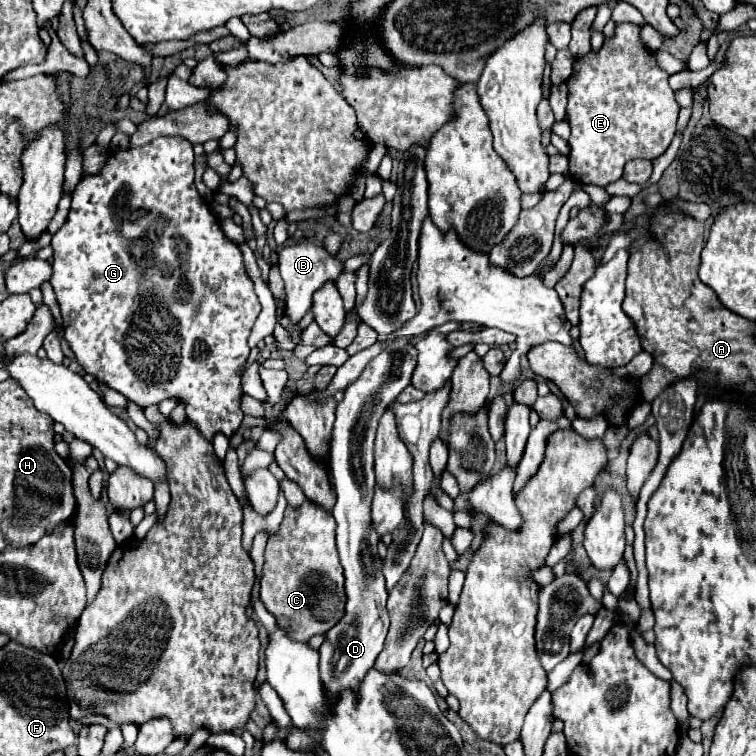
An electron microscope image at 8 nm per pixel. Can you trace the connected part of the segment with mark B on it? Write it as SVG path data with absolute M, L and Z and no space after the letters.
M296 242L290 246L284 246L278 252L280 262L280 274L286 282L286 302L288 302L288 316L292 324L298 324L300 318L310 310L312 306L312 294L324 286L328 280L336 280L344 268L344 262L326 254L324 248L316 246L314 242Z

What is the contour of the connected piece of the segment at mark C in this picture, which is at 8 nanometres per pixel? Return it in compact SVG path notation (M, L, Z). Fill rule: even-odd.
M304 502L300 508L286 508L282 526L266 544L264 578L260 598L264 608L288 630L288 638L308 642L314 634L326 634L344 616L344 578L336 552L336 522L332 514Z

